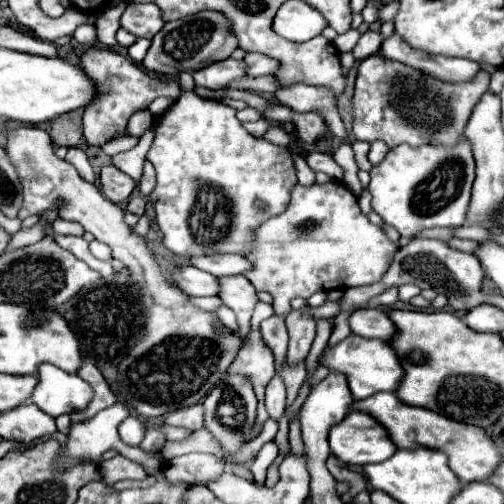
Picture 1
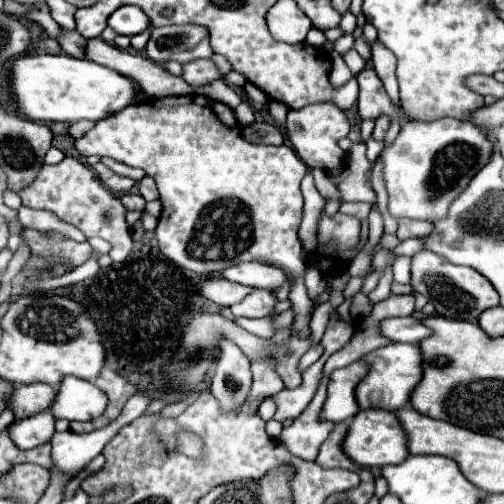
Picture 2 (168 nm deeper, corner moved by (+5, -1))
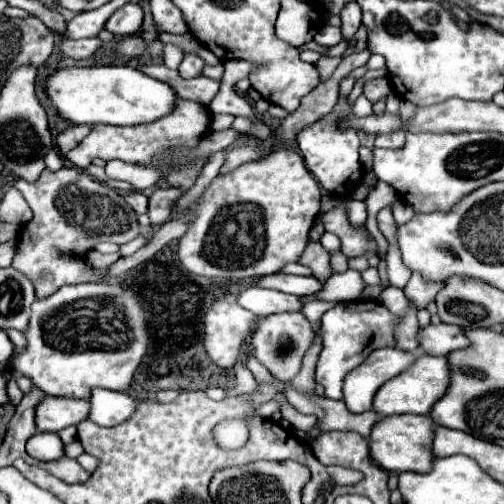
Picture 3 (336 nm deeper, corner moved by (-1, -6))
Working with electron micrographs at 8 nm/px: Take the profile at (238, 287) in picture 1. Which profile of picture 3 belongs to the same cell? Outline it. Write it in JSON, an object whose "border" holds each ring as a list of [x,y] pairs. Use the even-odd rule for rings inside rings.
{"border":[[[273,314],[273,316],[265,316],[261,320],[255,322],[255,332],[251,334],[251,346],[253,346],[253,354],[255,358],[281,382],[291,382],[299,370],[301,370],[301,362],[307,354],[307,350],[311,348],[311,338],[315,338],[315,330],[309,324],[309,320],[299,314]]]}

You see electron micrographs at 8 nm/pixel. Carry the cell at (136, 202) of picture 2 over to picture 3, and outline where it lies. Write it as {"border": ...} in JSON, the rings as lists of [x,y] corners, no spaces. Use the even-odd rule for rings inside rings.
{"border":[[[129,192],[125,194],[125,202],[137,212],[137,214],[145,214],[147,212],[147,196],[143,192]]]}

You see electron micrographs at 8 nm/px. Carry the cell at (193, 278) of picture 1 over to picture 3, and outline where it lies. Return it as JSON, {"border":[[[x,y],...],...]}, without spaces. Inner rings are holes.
{"border":[[[251,286],[239,294],[239,304],[257,316],[271,316],[281,312],[301,312],[303,300],[299,296],[283,294],[277,290],[267,290]]]}

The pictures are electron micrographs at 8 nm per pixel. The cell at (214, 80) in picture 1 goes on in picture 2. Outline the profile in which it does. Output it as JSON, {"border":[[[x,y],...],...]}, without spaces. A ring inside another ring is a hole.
{"border":[[[197,59],[183,65],[183,79],[191,87],[205,87],[217,79],[221,79],[221,71],[211,59]]]}

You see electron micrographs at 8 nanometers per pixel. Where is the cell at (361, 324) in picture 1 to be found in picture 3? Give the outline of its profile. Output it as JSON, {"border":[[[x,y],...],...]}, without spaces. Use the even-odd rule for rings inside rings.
{"border":[[[429,324],[421,328],[419,332],[419,350],[431,356],[447,356],[455,350],[463,350],[467,344],[471,346],[469,338],[463,334],[461,326],[451,326],[451,324]]]}

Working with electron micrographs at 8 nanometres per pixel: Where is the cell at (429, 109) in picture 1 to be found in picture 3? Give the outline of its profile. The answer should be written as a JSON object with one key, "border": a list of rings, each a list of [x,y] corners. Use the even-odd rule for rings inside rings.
{"border":[[[375,78],[375,80],[367,80],[363,84],[363,96],[371,102],[377,102],[381,98],[387,98],[387,94],[391,92],[391,82],[389,78]]]}

